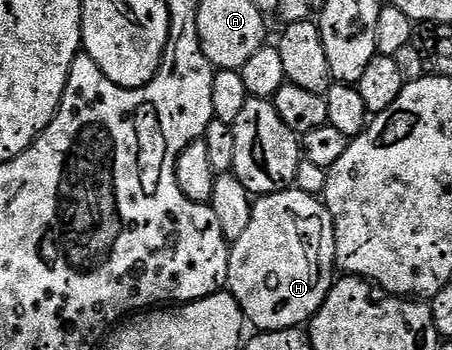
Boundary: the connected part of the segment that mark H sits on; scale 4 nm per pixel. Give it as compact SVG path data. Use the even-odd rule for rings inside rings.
M296 187L281 189L278 193L258 196L253 201L251 223L247 223L247 231L243 231L243 235L232 242L229 250L227 289L239 303L246 322L252 328L254 325L254 330L270 333L280 329L296 329L312 322L314 315L321 309L321 304L333 287L336 263L333 217L324 200Z

